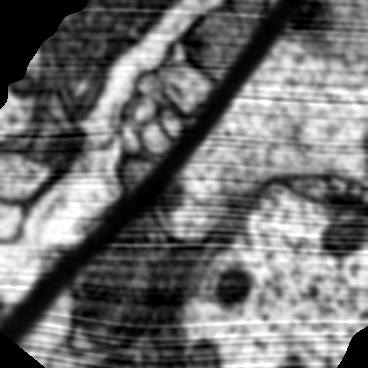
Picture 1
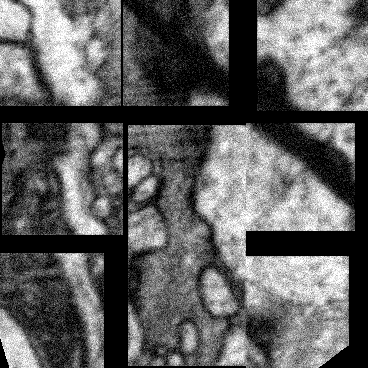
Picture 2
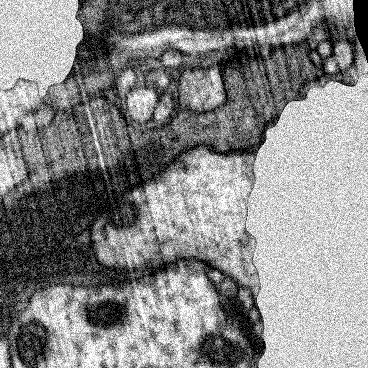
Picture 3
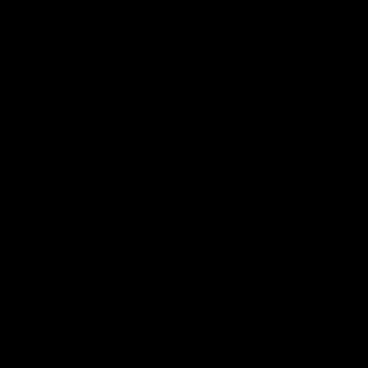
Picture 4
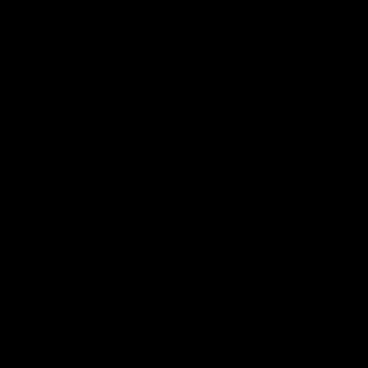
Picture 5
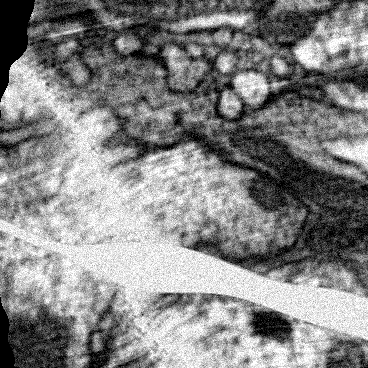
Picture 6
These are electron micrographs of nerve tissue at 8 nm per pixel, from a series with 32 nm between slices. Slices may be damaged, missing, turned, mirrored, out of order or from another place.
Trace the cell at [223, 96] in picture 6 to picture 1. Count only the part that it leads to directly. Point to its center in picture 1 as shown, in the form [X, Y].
[173, 124]

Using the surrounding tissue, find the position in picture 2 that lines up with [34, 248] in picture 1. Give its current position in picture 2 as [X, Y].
[48, 7]

